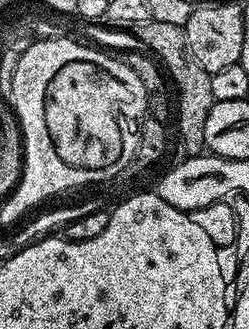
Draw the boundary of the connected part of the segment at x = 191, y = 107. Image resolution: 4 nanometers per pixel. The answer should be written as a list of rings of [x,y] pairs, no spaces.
[[[156,19],[143,21],[143,25],[135,25],[131,28],[139,42],[150,49],[160,58],[157,58],[169,74],[170,80],[174,81],[179,95],[177,107],[177,131],[183,145],[186,156],[200,155],[206,150],[206,121],[207,114],[215,103],[211,92],[211,75],[207,74],[203,67],[190,57],[189,46],[186,41],[184,27],[159,22]]]

